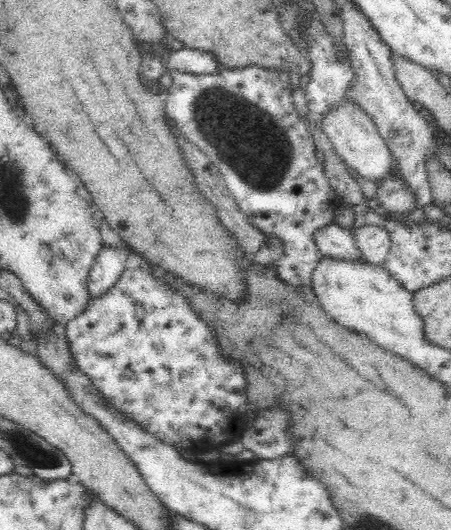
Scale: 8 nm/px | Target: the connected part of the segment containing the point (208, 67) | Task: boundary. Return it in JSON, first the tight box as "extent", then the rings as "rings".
{"extent":[161,47,222,75],"rings":[[[183,47],[173,51],[161,59],[166,70],[178,70],[179,72],[190,72],[197,75],[219,74],[222,70],[220,62],[214,58],[214,54]]]}

